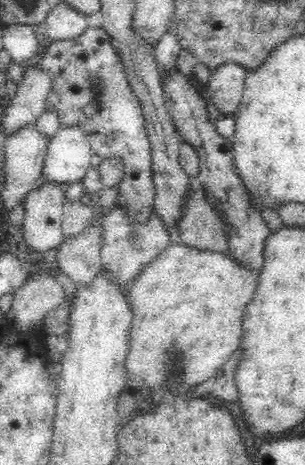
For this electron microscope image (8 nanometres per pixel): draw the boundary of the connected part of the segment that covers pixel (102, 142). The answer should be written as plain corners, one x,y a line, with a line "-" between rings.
85,27
81,35
65,40
49,40
48,45
42,48
35,59
24,64
30,71
45,72
49,76
49,92
45,95
43,111
55,112
60,128
77,127
85,134
85,141
89,144
91,155
99,155
101,159
117,156
121,160
122,177
116,185
117,201
113,208
119,208
125,219
129,220
129,231
133,239
140,235
141,227
148,223
154,209
156,185
153,181
152,145
140,101
126,80
119,49
113,44
112,36
106,29

